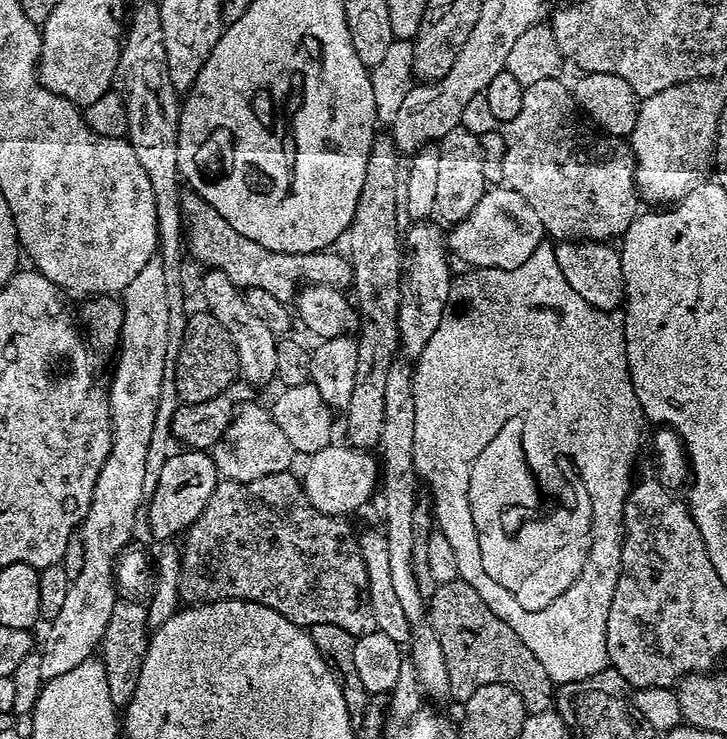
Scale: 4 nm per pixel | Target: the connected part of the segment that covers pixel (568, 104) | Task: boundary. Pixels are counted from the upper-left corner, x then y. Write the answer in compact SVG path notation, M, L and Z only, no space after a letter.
M551 76L527 85L522 94L522 110L503 125L502 131L506 142L506 158L502 162L504 184L526 198L530 210L538 214L541 229L547 235L549 232L553 241L612 242L623 237L626 229L636 222L642 197L636 187L636 159L631 143L607 135L586 122L577 107L573 89L564 85L560 78Z

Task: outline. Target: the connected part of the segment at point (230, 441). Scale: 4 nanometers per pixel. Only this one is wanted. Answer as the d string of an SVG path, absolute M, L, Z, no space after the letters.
M245 402L237 407L224 437L217 442L210 455L217 473L223 479L250 482L254 478L266 478L266 474L278 474L289 471L293 466L294 453L290 438L278 430L272 421L272 413L257 402Z

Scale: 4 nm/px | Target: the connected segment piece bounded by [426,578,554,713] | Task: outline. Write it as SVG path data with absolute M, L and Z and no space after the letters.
M459 578L445 584L437 584L433 596L426 601L426 605L427 621L432 624L438 642L441 643L442 654L445 655L446 674L449 675L449 693L453 697L456 695L457 701L463 702L470 699L474 690L478 690L478 686L505 684L516 691L518 698L522 698L524 707L529 713L549 711L554 700L552 679L546 674L546 670L542 670L538 658L534 658L534 654L526 650L518 634L514 634L514 630L510 630L510 626L506 626L506 622L502 622L502 618L498 618L486 606L486 602L482 602L482 598L478 598L472 586Z

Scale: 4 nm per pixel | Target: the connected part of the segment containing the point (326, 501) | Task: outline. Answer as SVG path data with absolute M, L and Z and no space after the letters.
M333 442L311 453L302 476L302 491L308 504L324 516L344 516L355 508L360 508L378 488L378 464L370 458L371 453L349 446L347 443Z

